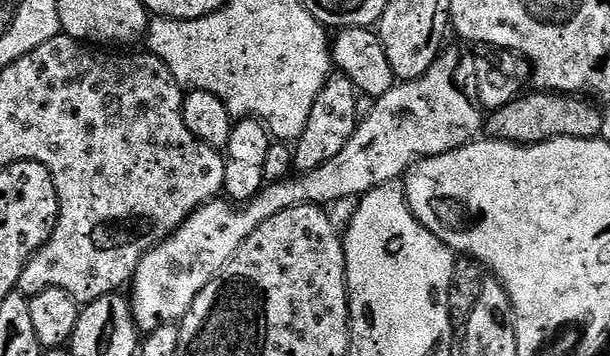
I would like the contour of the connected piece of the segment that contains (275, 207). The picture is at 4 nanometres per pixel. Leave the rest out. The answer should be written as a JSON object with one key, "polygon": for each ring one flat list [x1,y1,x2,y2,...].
{"polygon":[[448,49,442,50,437,59,422,76,415,80,398,82,383,97,376,100,374,109,367,119,358,122,355,133,331,161,319,165,319,169,302,171,296,177,290,177,278,183,266,183,255,198,238,205,225,197,218,197,195,209,189,217,167,236,157,247,142,257,131,280,133,292,128,292,129,306,133,309,133,319,142,332,148,333,159,329,164,323,177,323,189,312,195,297,203,293,203,289,222,271,235,257,235,253,275,213,283,213,283,209,295,209,299,205,313,204,314,207,325,207,329,203,337,203,340,199,356,200,366,195,379,185,396,183,404,176,413,164,420,159,432,155,442,155,474,142,483,131,483,111,472,98,469,99,457,88,453,78,457,75,457,55]]}

